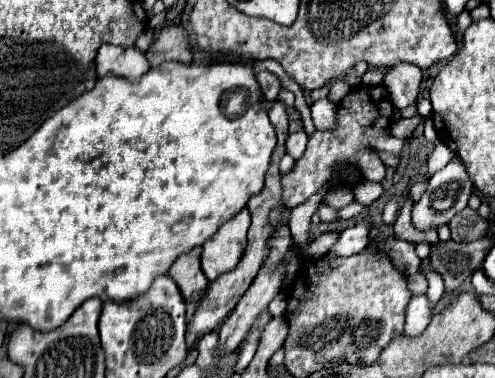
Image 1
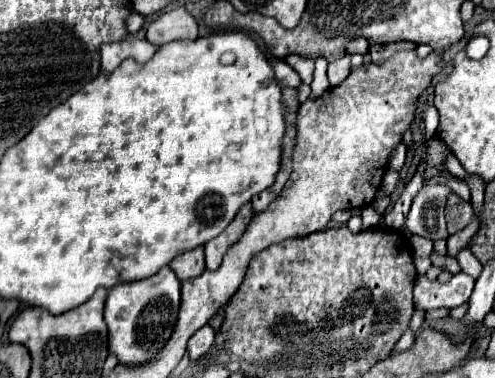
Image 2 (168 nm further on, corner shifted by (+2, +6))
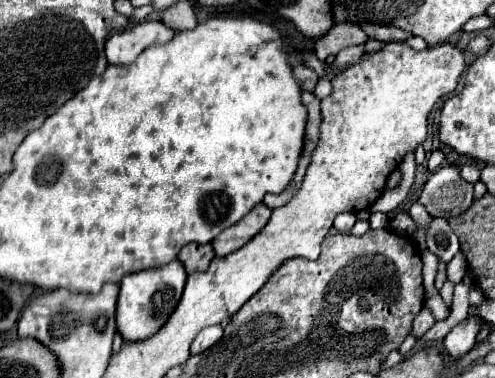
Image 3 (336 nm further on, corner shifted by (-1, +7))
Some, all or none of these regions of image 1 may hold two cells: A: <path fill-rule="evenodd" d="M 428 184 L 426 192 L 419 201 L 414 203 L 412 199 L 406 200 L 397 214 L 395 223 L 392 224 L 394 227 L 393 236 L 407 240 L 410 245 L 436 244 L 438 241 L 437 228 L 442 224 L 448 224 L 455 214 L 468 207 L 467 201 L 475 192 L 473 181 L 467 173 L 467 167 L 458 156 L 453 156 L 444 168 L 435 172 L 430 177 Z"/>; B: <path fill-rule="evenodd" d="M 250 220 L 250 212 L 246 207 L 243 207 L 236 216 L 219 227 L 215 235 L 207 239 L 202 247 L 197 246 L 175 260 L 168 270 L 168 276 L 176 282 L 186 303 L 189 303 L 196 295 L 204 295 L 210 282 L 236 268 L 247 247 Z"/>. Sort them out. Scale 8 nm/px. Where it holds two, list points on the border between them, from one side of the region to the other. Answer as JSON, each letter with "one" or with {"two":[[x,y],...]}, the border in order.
{"A":{"two":[[414,203],[411,211],[412,223],[418,229],[424,231],[428,228],[436,229]]},"B":{"two":[[202,247],[199,256],[200,268],[210,281]]}}

